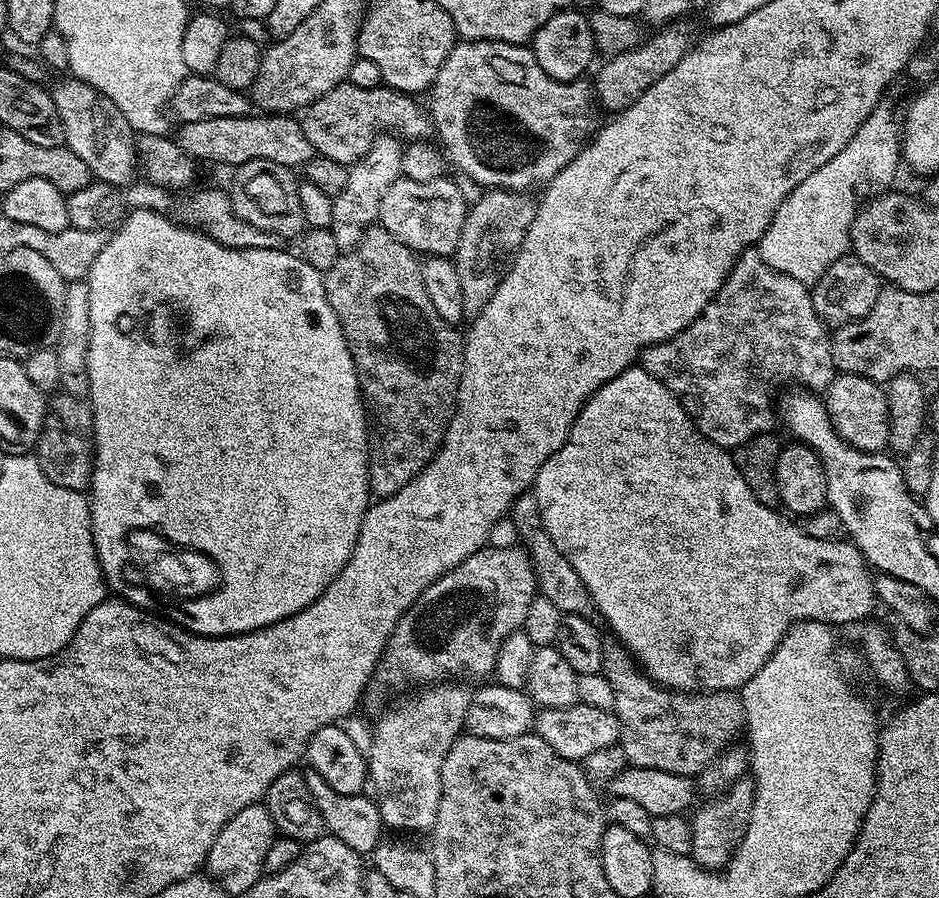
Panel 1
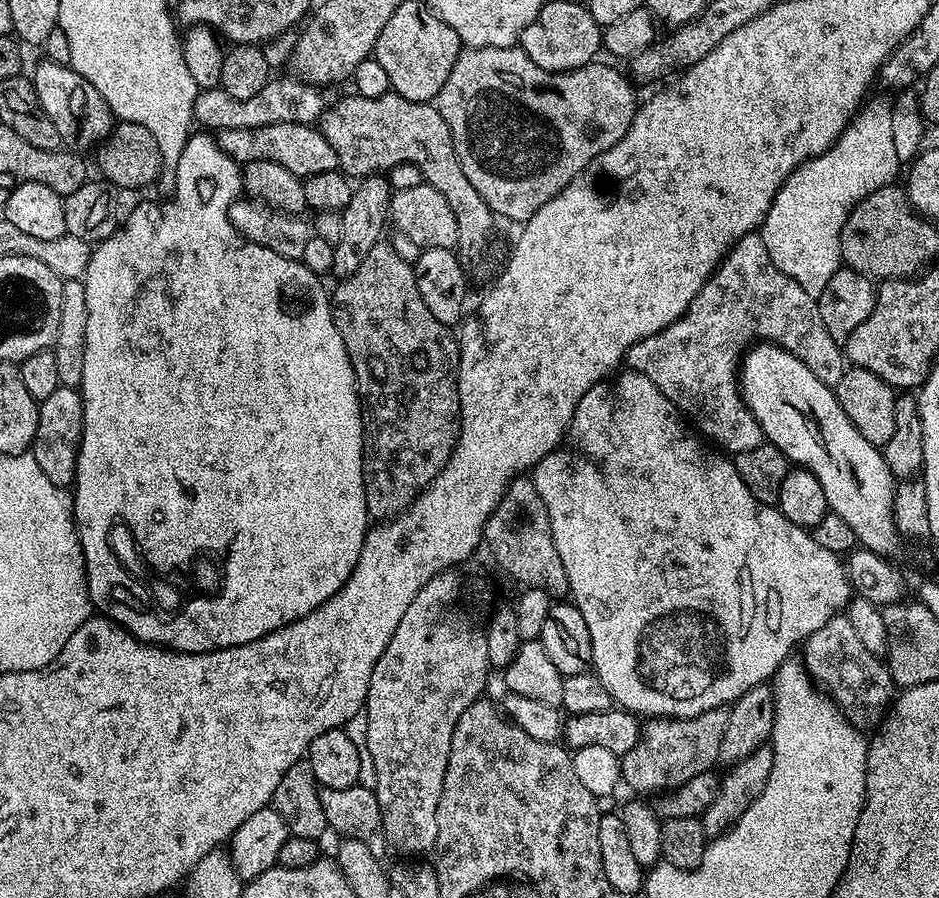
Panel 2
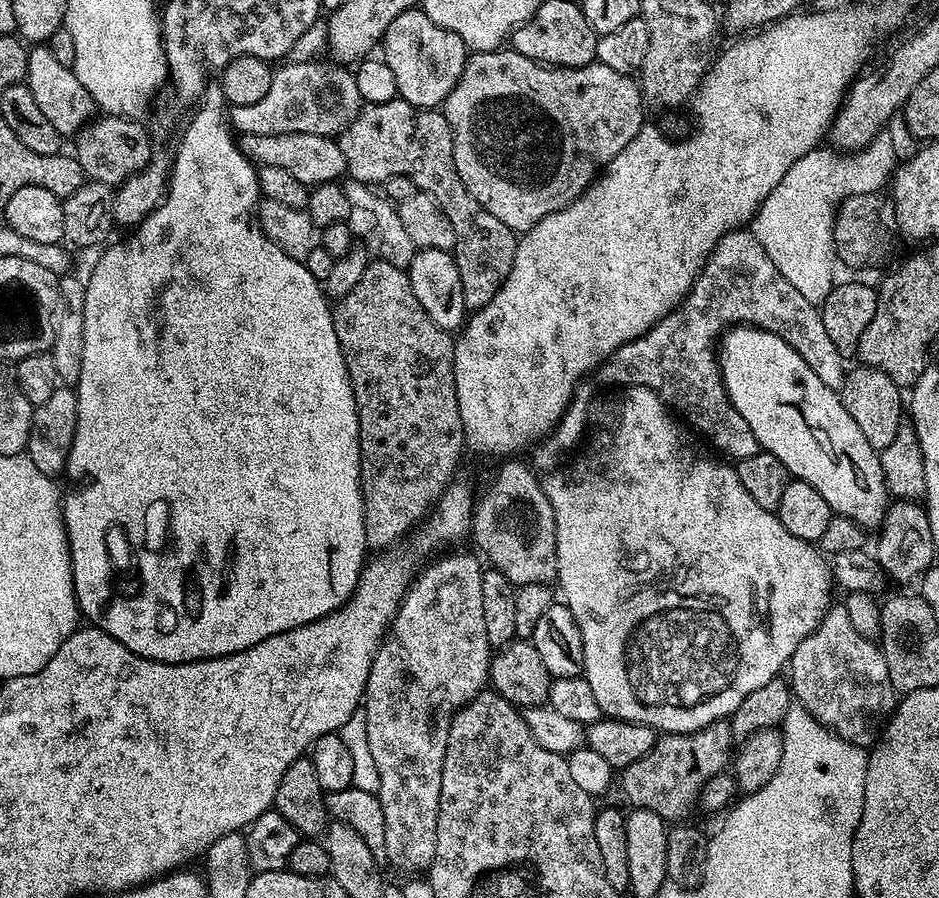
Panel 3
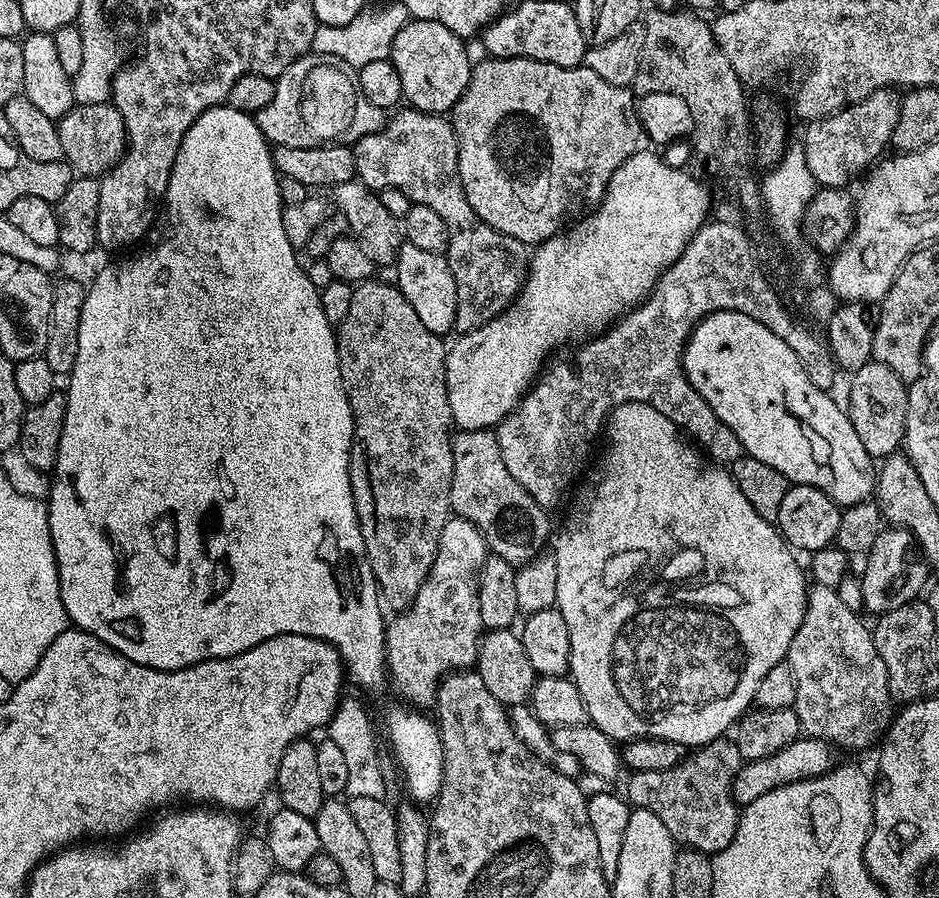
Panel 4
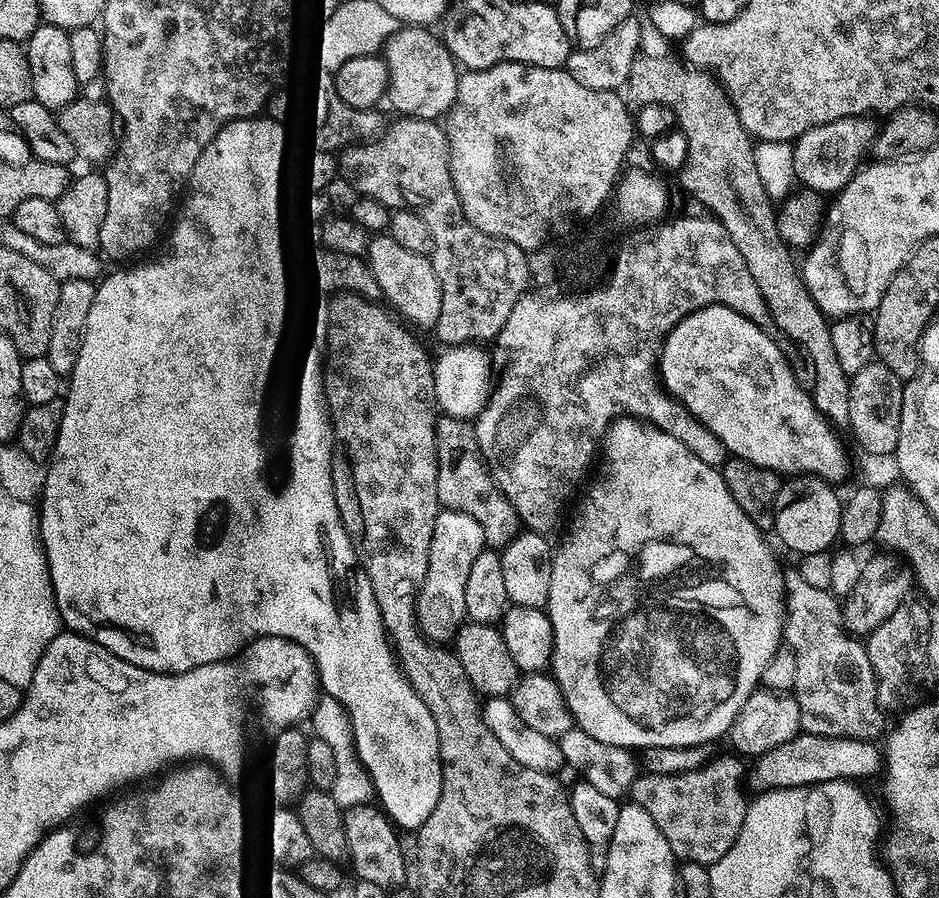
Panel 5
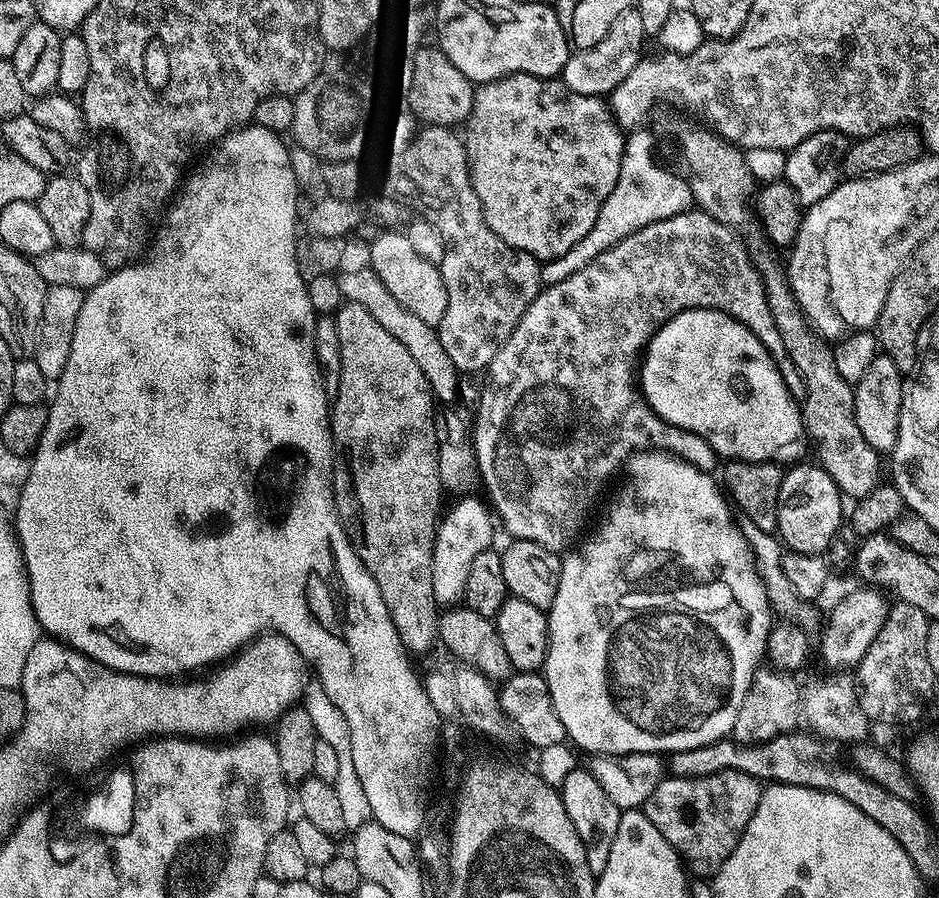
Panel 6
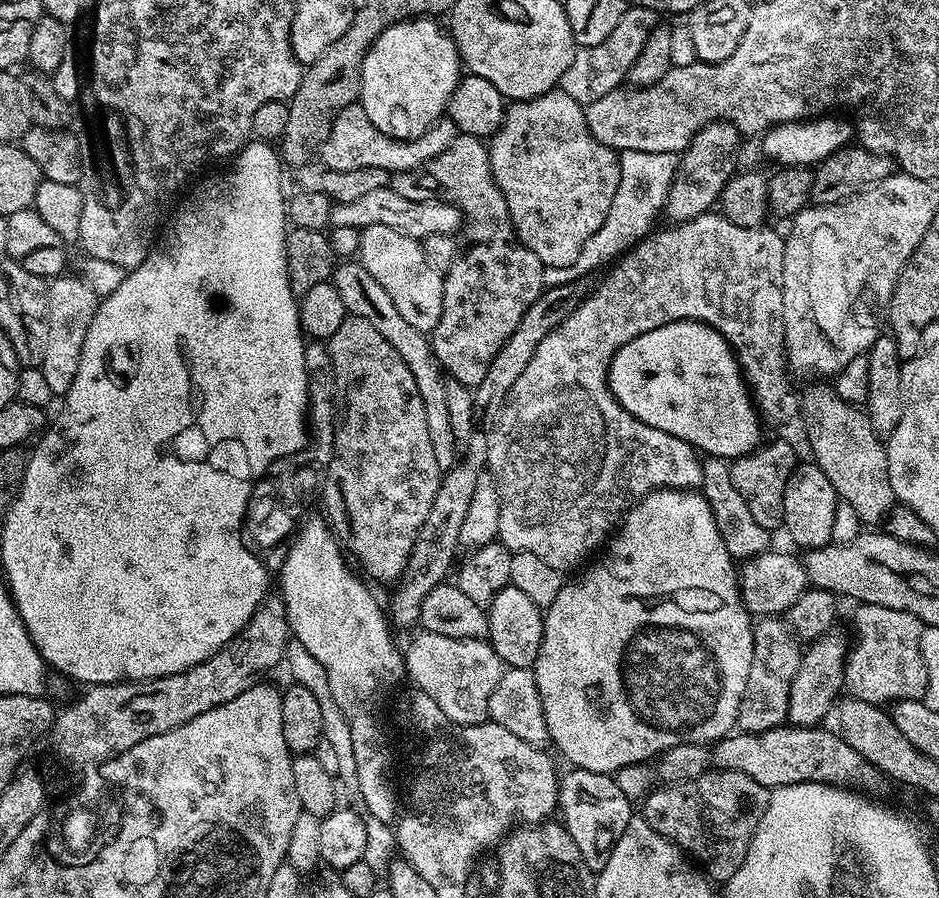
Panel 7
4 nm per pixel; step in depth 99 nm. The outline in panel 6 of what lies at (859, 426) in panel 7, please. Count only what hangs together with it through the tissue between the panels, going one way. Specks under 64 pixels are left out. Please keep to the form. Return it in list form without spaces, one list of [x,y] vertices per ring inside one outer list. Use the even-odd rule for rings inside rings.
[[[772,264],[768,269],[766,267],[763,269],[762,275],[765,280],[765,292],[770,312],[774,314],[778,334],[782,334],[782,346],[786,346],[786,354],[790,354],[790,362],[794,362],[794,366],[798,366],[798,374],[802,374],[804,391],[800,417],[804,419],[807,439],[810,444],[812,439],[812,444],[816,447],[817,457],[815,456],[815,459],[820,467],[826,470],[826,474],[830,474],[830,478],[834,478],[834,482],[840,487],[841,493],[845,497],[853,496],[852,500],[857,502],[864,496],[870,495],[881,483],[880,460],[882,460],[882,456],[870,446],[870,442],[866,442],[866,438],[862,438],[862,430],[858,430],[858,422],[854,422],[853,385],[848,384],[846,378],[842,378],[842,374],[838,374],[835,351],[831,347],[828,349],[828,342],[813,331],[807,317],[801,312],[792,294],[792,288],[788,285],[785,269],[781,265],[779,268],[778,265]]]

